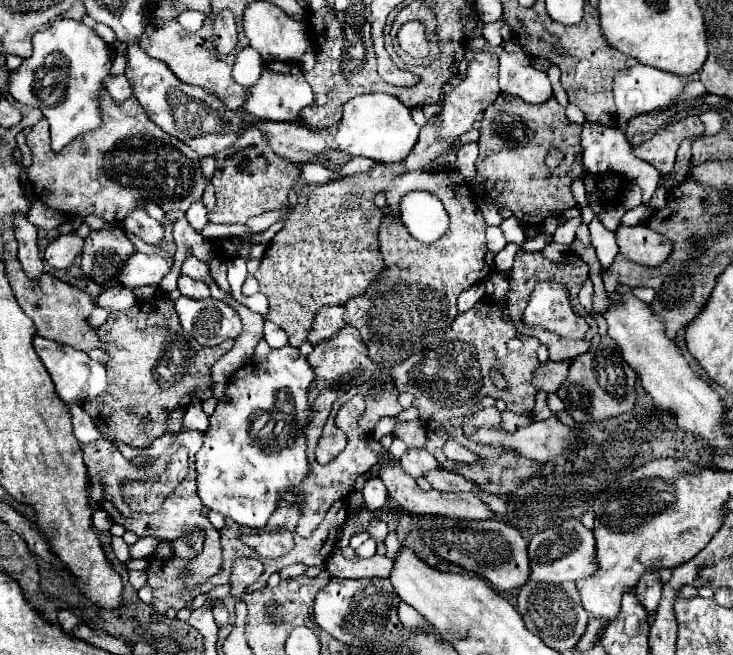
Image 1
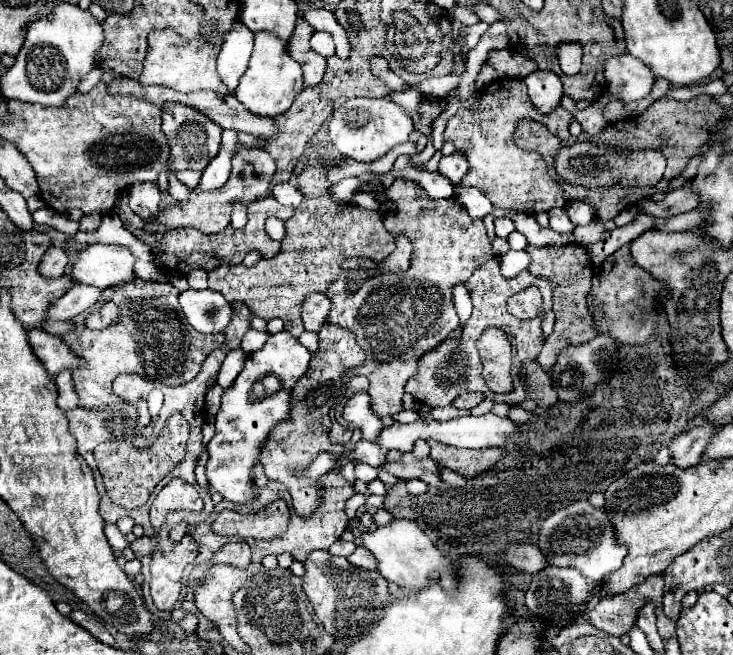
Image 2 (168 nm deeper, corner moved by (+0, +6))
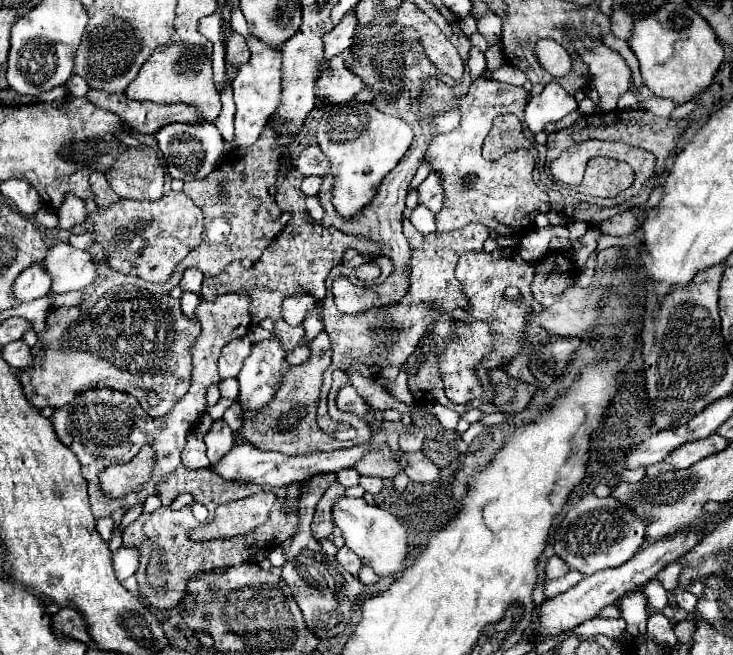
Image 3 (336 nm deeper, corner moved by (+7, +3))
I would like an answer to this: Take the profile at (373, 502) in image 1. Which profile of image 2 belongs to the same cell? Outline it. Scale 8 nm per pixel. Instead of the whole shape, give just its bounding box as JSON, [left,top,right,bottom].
[354,464,378,482]

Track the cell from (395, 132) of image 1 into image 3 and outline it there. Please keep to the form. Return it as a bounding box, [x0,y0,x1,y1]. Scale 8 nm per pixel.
[315,101,413,219]

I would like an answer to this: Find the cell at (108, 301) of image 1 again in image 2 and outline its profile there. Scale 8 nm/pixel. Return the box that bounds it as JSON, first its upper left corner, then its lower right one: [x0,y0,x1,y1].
[48,284,102,320]

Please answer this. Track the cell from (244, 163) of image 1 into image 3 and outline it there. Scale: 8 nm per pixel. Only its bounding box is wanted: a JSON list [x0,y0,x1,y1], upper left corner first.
[87,191,203,285]

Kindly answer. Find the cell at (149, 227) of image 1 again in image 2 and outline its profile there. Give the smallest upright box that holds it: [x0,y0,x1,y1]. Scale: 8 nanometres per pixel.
[128,182,160,222]

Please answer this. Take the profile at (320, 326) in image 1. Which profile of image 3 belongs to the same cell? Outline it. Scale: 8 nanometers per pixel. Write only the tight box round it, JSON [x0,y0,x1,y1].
[281,295,315,325]

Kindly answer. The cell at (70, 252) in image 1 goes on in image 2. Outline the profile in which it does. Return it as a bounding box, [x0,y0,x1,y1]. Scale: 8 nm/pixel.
[40,248,68,278]

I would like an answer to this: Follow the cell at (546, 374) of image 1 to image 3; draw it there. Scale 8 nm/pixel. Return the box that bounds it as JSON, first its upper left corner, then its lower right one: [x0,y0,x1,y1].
[489,369,535,413]

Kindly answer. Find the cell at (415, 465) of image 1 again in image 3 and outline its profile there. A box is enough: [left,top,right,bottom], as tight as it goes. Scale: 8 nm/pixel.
[399,431,425,451]

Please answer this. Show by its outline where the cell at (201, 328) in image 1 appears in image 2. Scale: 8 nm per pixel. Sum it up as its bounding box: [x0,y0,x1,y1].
[178,290,232,334]

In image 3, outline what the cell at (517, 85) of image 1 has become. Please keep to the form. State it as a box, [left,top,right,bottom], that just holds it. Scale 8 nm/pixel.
[525,83,577,133]

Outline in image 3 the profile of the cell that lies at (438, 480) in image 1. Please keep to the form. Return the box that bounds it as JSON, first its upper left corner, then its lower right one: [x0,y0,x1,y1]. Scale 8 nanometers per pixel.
[355,447,401,479]

